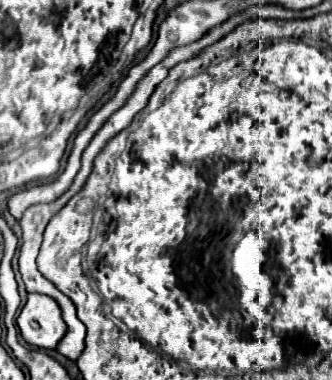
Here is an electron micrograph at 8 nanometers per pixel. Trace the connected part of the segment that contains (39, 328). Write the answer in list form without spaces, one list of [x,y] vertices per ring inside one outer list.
[[[28,294],[28,302],[20,312],[18,328],[22,338],[38,348],[56,348],[66,332],[60,306],[46,294]]]

